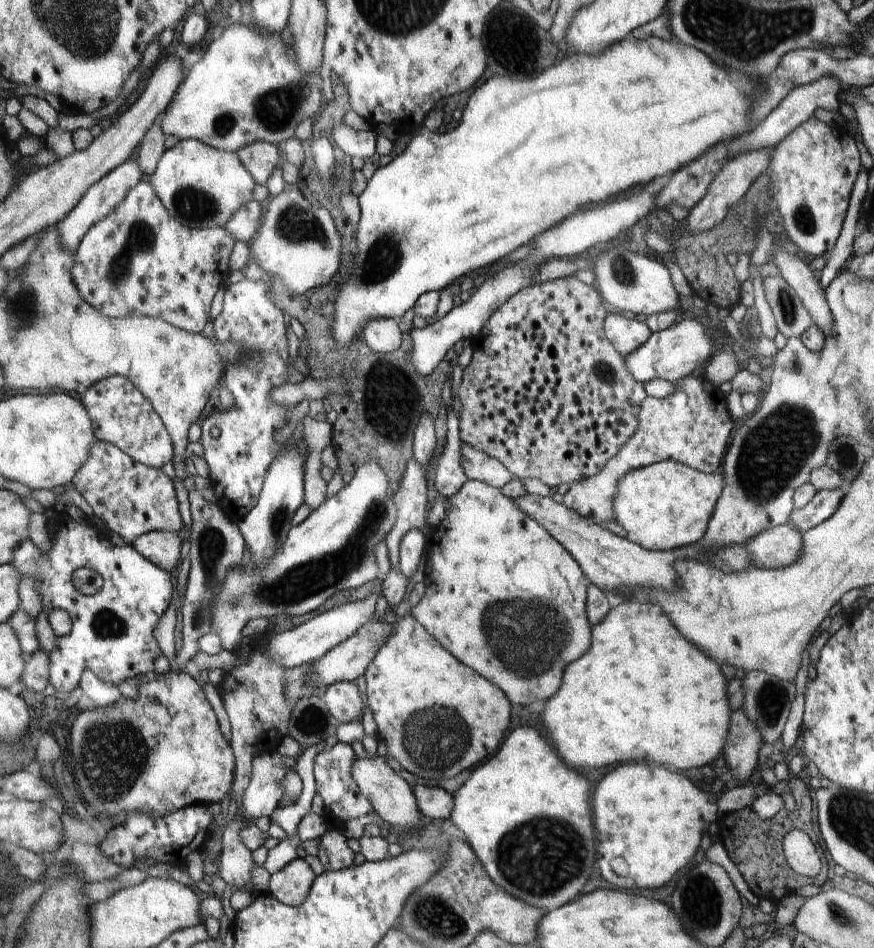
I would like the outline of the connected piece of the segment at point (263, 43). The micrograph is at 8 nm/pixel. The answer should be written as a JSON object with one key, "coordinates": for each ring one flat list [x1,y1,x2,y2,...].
{"coordinates":[[246,19,223,30,222,36,214,40,202,60,186,72,178,86,174,99,162,114,162,134,176,136,182,140,198,140,210,148,236,152,252,142,268,142,277,146,282,141,295,138,295,130,304,118,313,120,327,104,322,96,320,76,317,72,306,74,298,68,294,50,282,42,276,34,260,32]]}

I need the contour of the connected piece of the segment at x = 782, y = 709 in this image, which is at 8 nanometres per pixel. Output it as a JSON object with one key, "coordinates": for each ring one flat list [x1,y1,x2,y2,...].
{"coordinates":[[754,671,746,674,746,680,742,682,742,686,744,686,742,710,746,714,746,720,758,728,762,742,774,745,782,737,792,701,796,696,796,686,794,685,792,682,779,680,766,672]]}

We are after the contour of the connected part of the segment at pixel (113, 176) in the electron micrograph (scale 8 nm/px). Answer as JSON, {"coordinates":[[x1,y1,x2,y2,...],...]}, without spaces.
{"coordinates":[[133,158,127,159,126,162,120,164,118,168,106,174,102,180,98,180,96,184,88,188,86,194,79,200,79,204,66,214,66,218,55,225,58,228,58,234,60,234,62,246,64,246,66,250,70,250,70,252,77,252,80,240,82,240,86,232,90,230,90,226,96,224,98,220,105,218,112,208,116,208,116,206,124,200,124,196,128,194,128,190,132,190,136,184,140,183,142,174,142,170,138,168,136,160]]}

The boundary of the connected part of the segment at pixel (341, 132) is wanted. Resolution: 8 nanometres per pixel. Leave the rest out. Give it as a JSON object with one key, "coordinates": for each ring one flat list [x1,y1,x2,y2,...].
{"coordinates":[[343,123,334,127,331,136,338,147,352,158,364,159,377,154,376,134,372,130,356,131]]}

